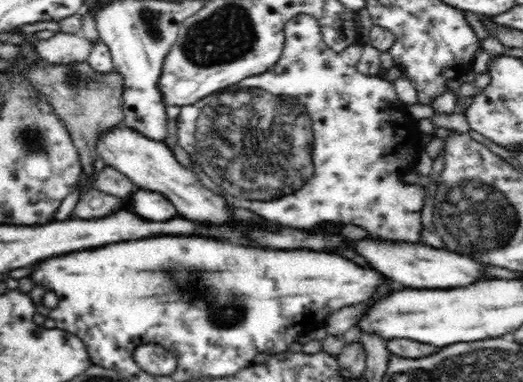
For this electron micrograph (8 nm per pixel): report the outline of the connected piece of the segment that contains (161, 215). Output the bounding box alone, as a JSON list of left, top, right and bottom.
[128,189,176,222]

